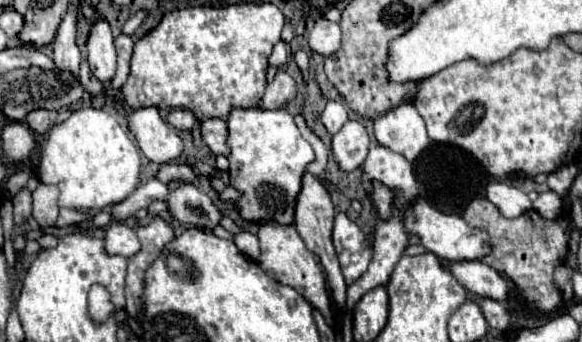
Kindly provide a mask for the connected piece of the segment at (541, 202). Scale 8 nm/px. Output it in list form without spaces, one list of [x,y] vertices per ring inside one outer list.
[[[544,192],[534,200],[534,208],[544,216],[544,218],[558,218],[560,216],[560,208],[562,208],[562,198],[556,192]]]

